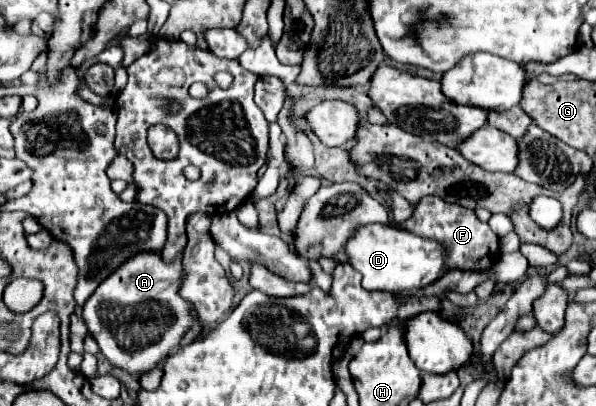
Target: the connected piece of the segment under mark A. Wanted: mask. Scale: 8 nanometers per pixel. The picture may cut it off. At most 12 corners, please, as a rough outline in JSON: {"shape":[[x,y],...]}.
{"shape":[[139,252],[83,304],[101,354],[145,374],[197,318],[183,252]]}

